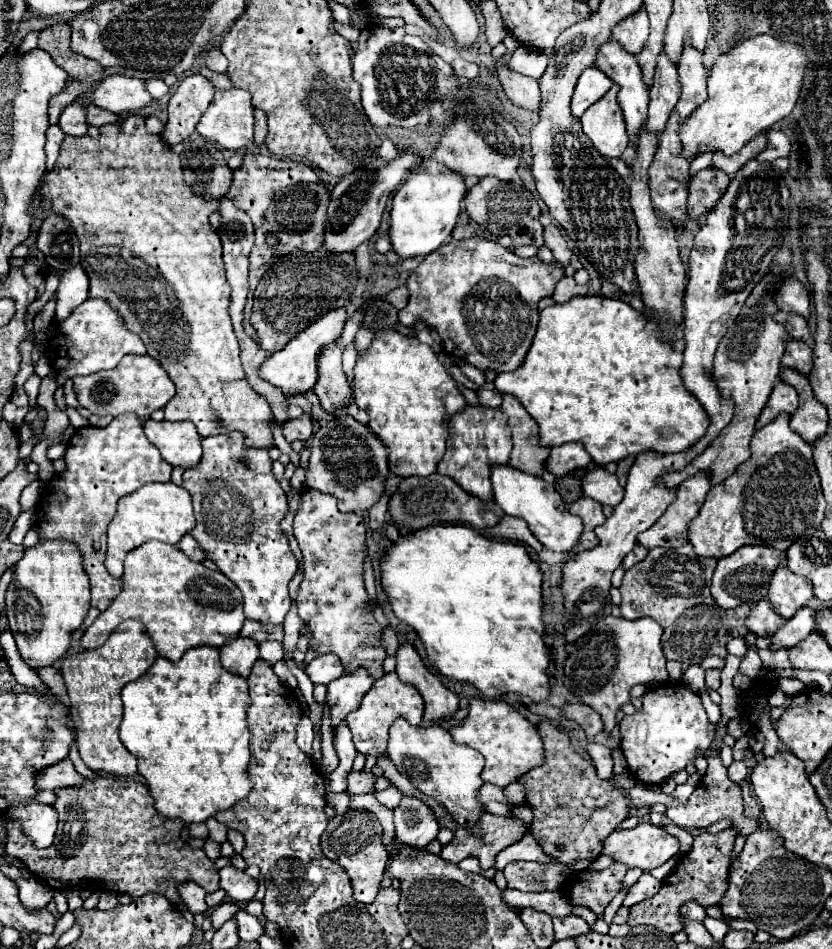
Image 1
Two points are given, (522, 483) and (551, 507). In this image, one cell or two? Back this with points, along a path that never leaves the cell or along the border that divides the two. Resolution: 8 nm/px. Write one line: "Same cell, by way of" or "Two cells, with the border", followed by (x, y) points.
Same cell, by way of (535, 496)

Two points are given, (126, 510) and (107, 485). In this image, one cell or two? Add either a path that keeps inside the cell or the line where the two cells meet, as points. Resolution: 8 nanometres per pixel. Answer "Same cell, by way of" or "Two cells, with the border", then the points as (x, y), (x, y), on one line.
Two cells, with the border (121, 579), (112, 576), (105, 565), (107, 529), (116, 513), (118, 500), (128, 494), (132, 494), (132, 492), (139, 490), (150, 482), (170, 481)

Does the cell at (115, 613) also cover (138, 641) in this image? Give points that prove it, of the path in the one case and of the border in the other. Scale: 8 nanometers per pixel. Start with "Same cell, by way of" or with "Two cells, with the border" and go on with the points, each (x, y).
Two cells, with the border (84, 649), (93, 650), (103, 646), (108, 636), (122, 622), (132, 619), (138, 620), (138, 622), (144, 625), (159, 657)

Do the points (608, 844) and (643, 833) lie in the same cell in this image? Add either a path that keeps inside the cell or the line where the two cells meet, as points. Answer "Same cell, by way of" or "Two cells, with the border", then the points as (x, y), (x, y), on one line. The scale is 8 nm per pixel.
Same cell, by way of (625, 838)

